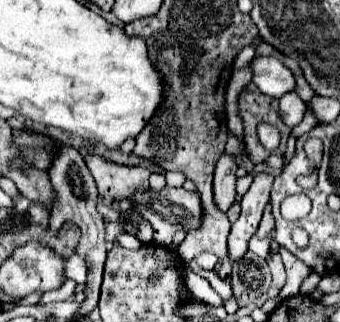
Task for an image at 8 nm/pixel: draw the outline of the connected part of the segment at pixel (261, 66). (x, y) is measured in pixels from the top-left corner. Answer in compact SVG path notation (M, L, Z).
M276 57L252 59L252 83L266 95L280 99L284 93L294 91L294 75Z

